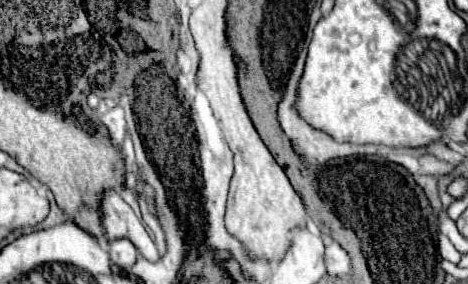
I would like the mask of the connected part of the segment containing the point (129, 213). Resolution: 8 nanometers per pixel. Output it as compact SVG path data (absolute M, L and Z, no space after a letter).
M106 190L106 194L102 194L100 216L102 216L102 228L110 240L126 236L148 260L154 262L160 258L154 240L148 236L134 210L122 200L122 196L116 190Z

